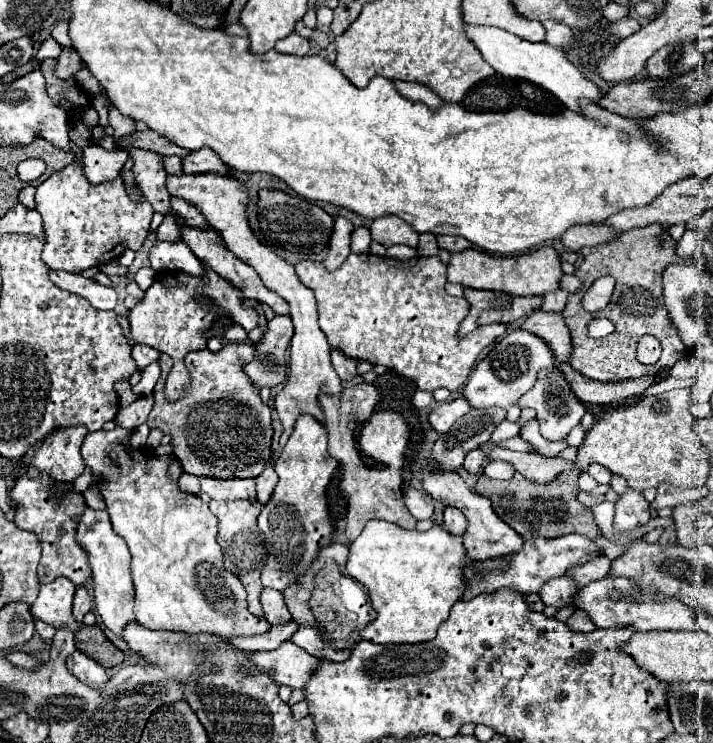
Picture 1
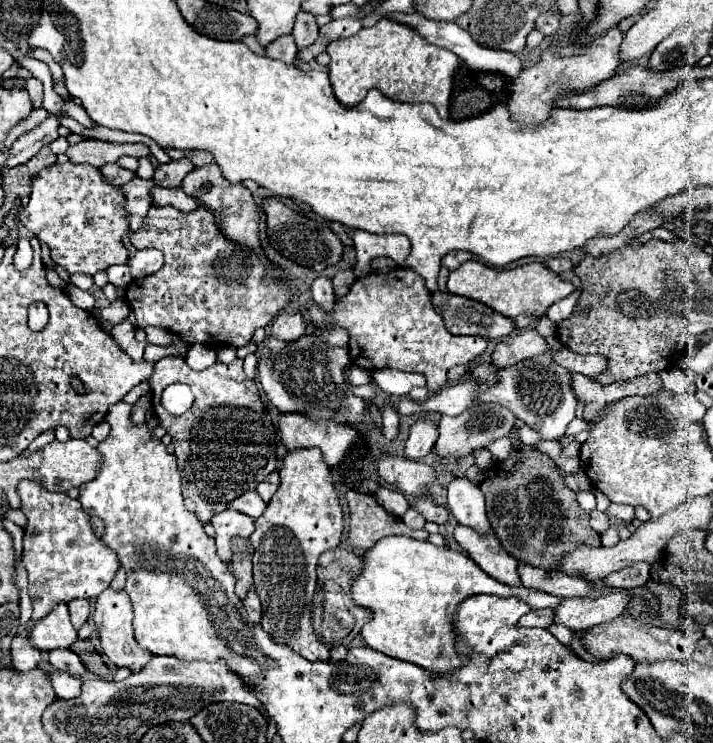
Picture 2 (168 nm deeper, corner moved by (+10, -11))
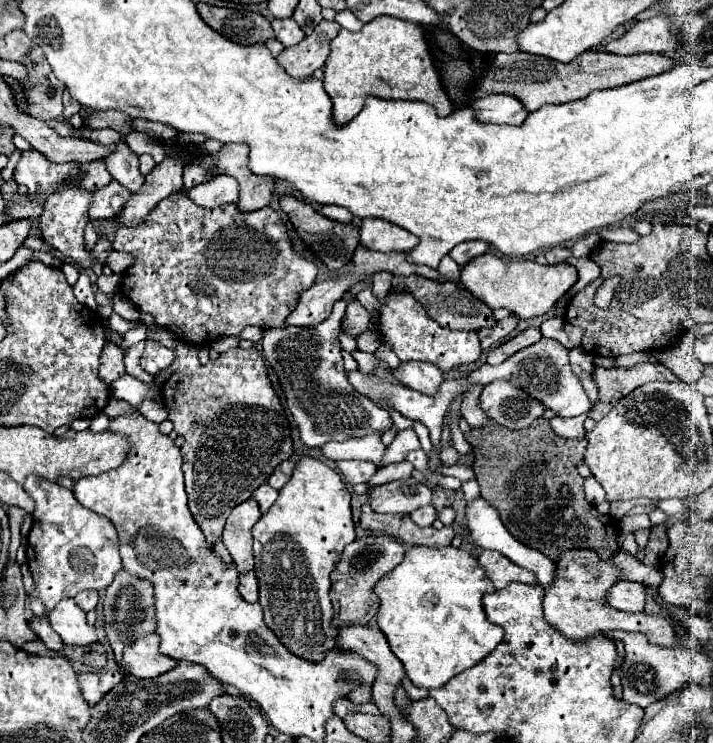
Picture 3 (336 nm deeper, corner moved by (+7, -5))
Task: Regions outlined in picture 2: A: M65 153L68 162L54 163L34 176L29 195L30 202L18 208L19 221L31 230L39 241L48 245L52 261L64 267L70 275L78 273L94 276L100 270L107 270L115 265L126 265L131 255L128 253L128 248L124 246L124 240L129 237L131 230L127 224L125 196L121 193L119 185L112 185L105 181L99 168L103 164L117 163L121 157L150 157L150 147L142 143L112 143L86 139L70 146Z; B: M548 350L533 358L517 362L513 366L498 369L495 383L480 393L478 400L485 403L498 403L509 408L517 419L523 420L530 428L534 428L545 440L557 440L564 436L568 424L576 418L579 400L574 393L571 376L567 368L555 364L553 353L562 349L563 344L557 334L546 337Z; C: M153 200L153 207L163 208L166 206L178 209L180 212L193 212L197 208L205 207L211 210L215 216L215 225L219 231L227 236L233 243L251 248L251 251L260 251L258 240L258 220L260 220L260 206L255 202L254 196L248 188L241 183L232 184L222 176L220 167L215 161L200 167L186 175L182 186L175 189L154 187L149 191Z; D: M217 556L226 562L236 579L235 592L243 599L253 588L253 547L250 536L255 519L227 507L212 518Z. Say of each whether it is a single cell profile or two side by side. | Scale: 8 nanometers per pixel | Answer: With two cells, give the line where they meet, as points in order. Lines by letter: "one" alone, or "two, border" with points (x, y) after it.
A: two, border (69, 161), (74, 163), (90, 163), (98, 169)
B: one
C: two, border (181, 186), (187, 194), (193, 195), (203, 206)
D: one

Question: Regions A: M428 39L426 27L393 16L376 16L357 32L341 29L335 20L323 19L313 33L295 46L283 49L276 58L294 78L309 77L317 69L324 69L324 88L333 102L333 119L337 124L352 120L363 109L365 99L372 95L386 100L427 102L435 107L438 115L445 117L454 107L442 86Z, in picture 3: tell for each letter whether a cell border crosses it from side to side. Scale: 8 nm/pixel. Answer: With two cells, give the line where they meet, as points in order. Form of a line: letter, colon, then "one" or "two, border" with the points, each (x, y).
A: two, border (342, 29), (330, 40), (328, 56), (323, 67)

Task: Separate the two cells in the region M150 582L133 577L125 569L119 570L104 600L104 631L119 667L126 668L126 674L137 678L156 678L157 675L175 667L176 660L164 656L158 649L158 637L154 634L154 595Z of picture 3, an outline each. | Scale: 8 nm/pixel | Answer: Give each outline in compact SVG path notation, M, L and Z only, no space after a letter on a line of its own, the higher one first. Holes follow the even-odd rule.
M125 569L119 570L109 588L106 588L104 600L104 631L115 660L122 667L122 653L126 643L138 639L142 634L154 633L154 595L150 582L133 577Z
M147 633L126 643L122 653L122 667L126 668L126 674L144 679L156 678L175 667L174 658L159 652L158 641L154 633Z

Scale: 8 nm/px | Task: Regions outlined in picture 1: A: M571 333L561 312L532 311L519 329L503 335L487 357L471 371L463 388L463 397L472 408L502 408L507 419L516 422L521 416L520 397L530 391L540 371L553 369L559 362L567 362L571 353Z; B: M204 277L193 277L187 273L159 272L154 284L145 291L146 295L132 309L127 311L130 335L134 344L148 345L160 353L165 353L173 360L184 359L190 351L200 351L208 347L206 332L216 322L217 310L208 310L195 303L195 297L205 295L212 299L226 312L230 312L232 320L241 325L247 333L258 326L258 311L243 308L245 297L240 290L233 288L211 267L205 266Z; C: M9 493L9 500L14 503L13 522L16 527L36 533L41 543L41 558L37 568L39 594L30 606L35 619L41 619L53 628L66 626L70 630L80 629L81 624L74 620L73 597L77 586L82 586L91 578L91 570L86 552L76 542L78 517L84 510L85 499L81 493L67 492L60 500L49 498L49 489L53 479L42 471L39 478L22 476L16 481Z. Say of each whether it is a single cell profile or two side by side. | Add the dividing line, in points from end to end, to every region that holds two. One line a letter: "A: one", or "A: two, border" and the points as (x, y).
A: two, border (520, 328), (534, 332), (542, 338), (549, 345), (558, 362)
B: one
C: two, border (39, 584), (47, 583), (63, 575), (76, 586)

